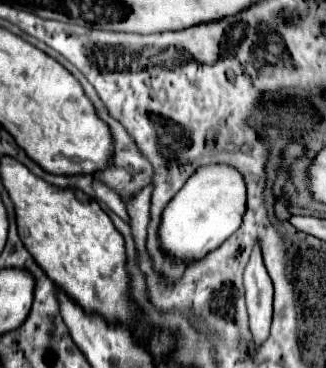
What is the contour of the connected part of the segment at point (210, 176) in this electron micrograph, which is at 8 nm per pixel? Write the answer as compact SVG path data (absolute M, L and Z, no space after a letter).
M207 165L195 171L195 177L167 203L159 225L159 247L171 261L191 265L217 249L241 225L245 213L245 181L229 165Z

